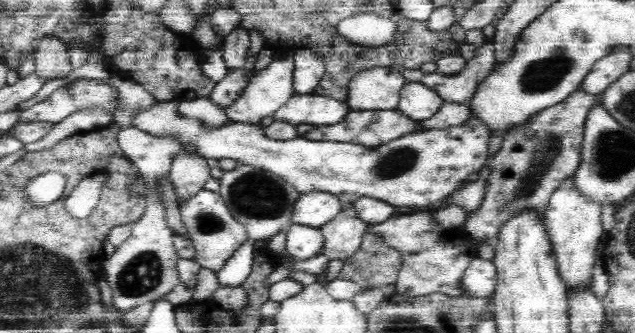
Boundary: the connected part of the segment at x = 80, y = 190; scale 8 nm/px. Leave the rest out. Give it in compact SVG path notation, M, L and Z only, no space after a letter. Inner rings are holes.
M99 177L84 178L64 197L65 210L76 219L87 218L100 201Z

